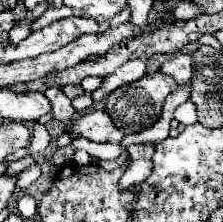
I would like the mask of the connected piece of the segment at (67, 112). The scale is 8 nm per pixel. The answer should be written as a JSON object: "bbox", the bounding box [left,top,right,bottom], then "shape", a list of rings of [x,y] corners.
{"bbox":[44,86,74,124],"shape":[[[52,86],[44,92],[44,96],[52,102],[52,114],[58,122],[62,124],[68,124],[72,118],[74,118],[74,108],[72,108],[72,100],[62,92],[62,88],[58,86]]]}

